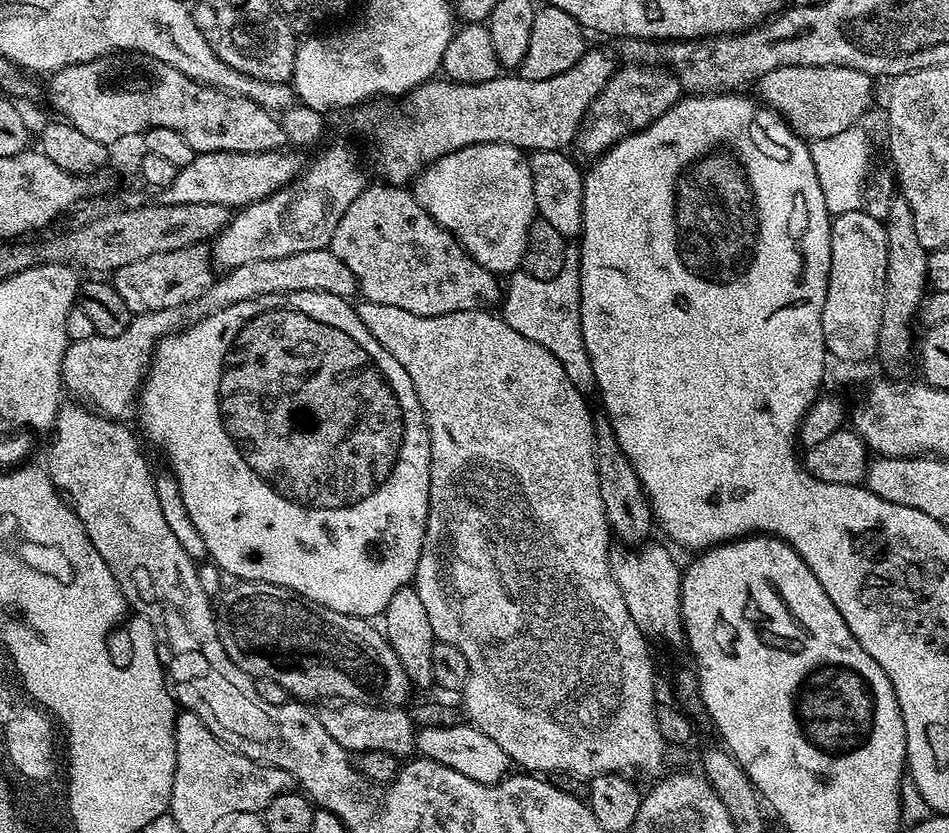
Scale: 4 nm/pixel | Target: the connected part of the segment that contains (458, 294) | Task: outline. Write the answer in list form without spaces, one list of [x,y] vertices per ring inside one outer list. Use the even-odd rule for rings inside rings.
[[[369,183],[350,202],[330,245],[330,251],[354,274],[359,295],[375,304],[398,306],[423,316],[499,305],[502,284],[496,281],[497,273],[478,266],[407,187],[379,183]]]

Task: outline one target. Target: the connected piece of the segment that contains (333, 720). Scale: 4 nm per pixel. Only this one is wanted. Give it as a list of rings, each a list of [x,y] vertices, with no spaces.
[[[347,702],[329,703],[329,708],[319,709],[318,715],[326,734],[338,742],[350,754],[359,754],[366,750],[386,750],[398,758],[413,755],[416,746],[416,732],[412,719],[403,707],[385,708],[376,704],[350,704]]]

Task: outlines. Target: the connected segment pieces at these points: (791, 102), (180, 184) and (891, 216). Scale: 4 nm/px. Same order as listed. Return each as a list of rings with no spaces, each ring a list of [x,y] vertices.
[[[782,66],[758,81],[759,99],[772,108],[796,131],[811,142],[831,138],[841,130],[861,123],[864,111],[872,104],[873,77],[846,66]]]
[[[299,151],[275,152],[198,152],[190,163],[176,169],[174,182],[159,193],[161,204],[197,204],[206,202],[239,210],[258,202],[296,179],[305,167],[306,160]]]
[[[899,194],[888,204],[888,217],[883,217],[882,223],[886,230],[886,278],[884,279],[884,305],[882,306],[882,326],[876,343],[875,359],[885,368],[887,375],[892,378],[904,378],[908,372],[908,359],[914,356],[914,340],[912,344],[912,320],[917,319],[920,303],[924,301],[930,285],[928,281],[929,249],[922,246],[918,239],[918,230],[914,226],[914,210],[910,210],[910,202]]]

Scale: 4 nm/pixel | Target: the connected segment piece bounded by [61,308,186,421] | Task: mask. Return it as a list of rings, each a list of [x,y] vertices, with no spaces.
[[[167,308],[133,315],[130,326],[118,338],[93,335],[69,343],[62,362],[61,378],[68,392],[77,392],[81,401],[87,402],[101,416],[123,421],[133,415],[134,401],[143,385],[144,377],[152,363],[154,345],[165,336],[183,329],[186,324],[184,308]]]

